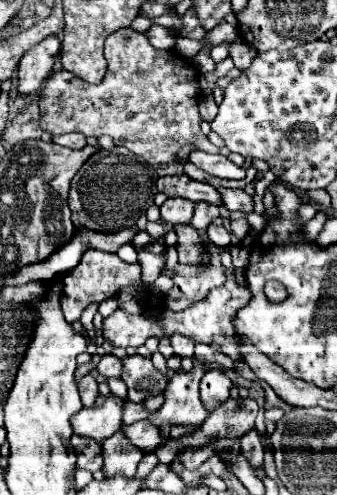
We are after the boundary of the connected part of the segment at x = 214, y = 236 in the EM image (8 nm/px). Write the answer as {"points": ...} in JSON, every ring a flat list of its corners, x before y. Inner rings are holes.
{"points":[[208,226,208,236,210,236,210,242,214,242,216,246,228,246,232,242,232,234,226,226]]}

